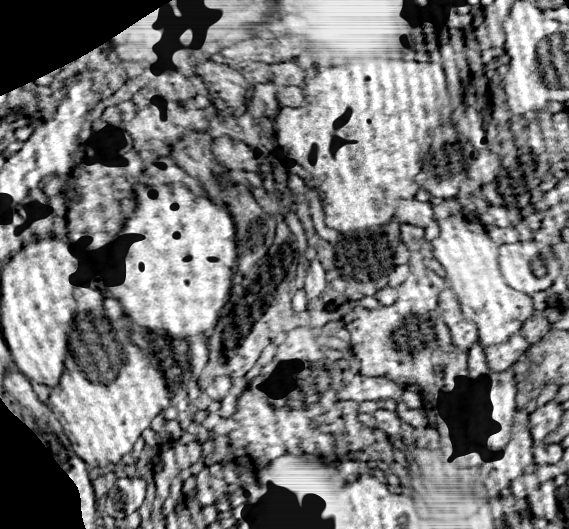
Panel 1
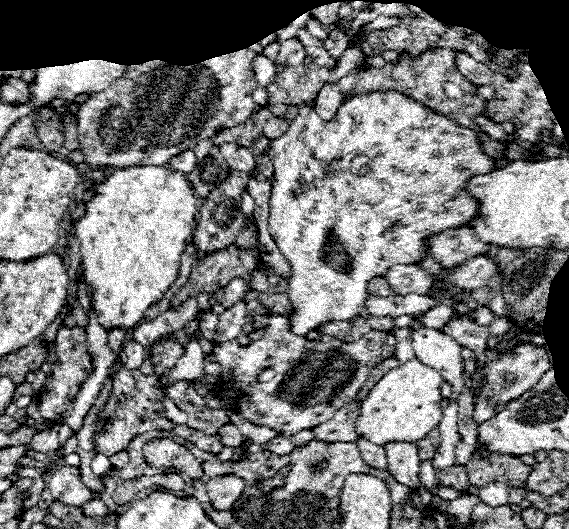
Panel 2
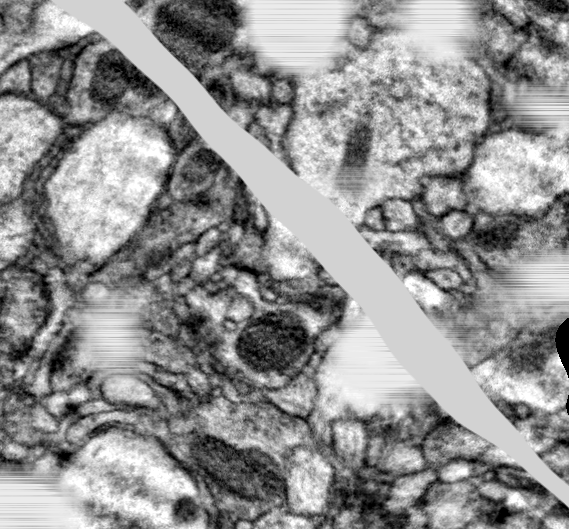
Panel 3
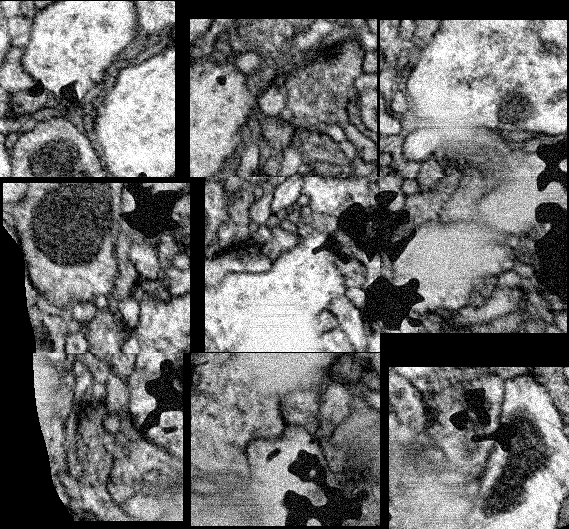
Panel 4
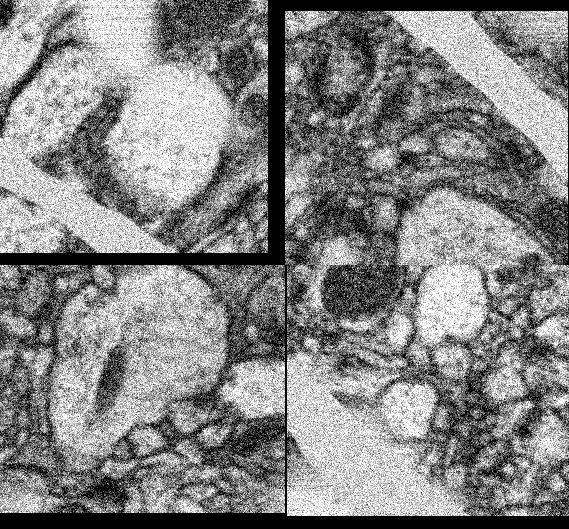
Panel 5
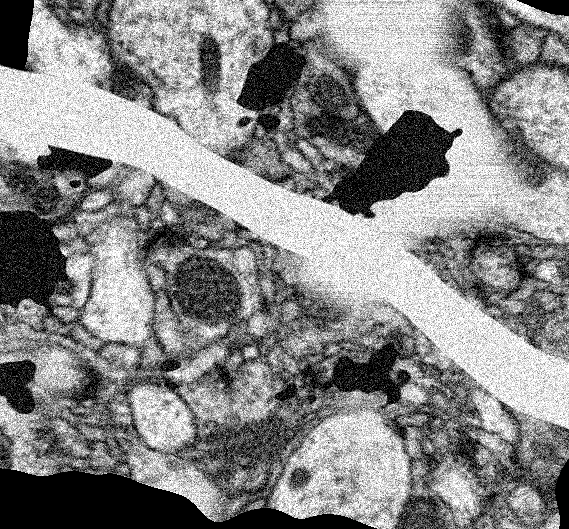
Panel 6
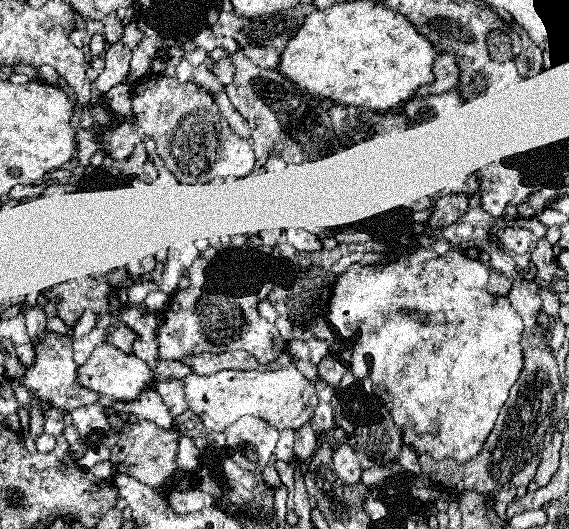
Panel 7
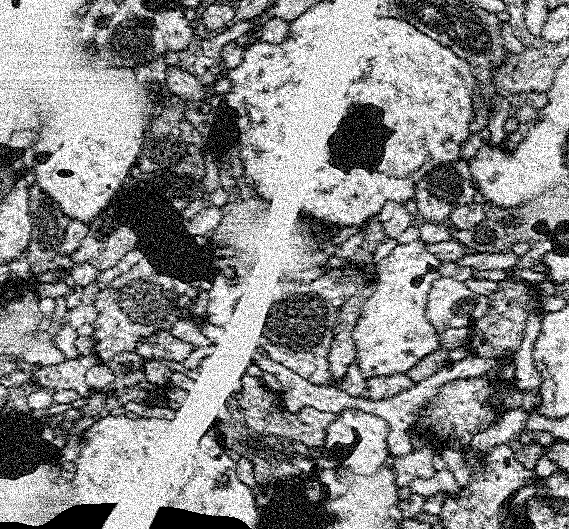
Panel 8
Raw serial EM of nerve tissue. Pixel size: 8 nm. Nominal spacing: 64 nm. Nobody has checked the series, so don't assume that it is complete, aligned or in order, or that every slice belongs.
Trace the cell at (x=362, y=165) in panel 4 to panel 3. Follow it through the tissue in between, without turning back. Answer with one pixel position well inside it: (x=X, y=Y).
(x=198, y=381)

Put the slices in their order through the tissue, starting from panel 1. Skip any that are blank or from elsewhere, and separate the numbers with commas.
1, 7, 8, 6, 5, 3, 2, 4

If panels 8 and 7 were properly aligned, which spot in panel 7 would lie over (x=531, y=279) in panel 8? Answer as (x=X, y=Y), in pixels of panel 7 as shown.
(x=281, y=516)

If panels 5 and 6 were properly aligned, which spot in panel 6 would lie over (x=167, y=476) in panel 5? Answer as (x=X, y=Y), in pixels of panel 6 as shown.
(x=107, y=231)

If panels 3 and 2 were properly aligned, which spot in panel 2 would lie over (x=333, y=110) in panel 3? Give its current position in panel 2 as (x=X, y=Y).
(x=302, y=188)

